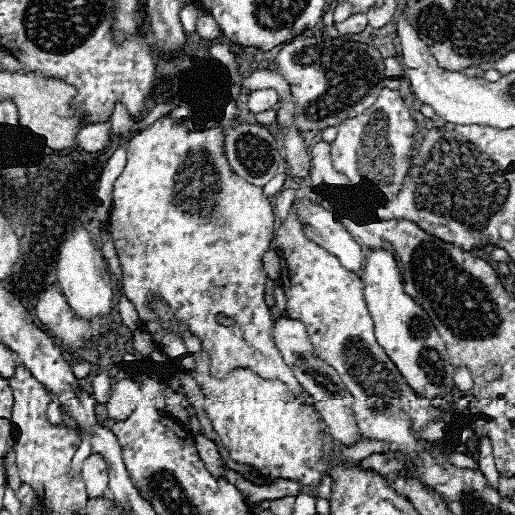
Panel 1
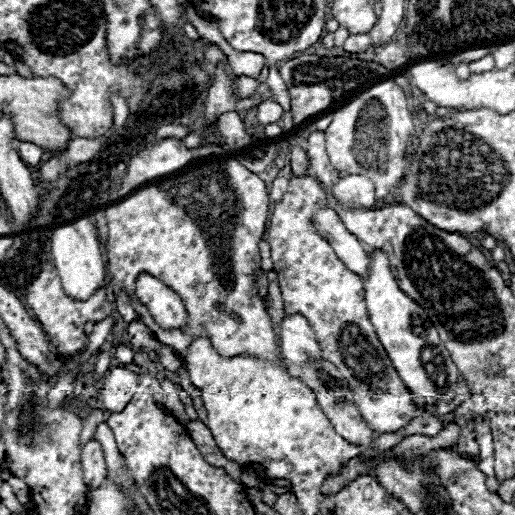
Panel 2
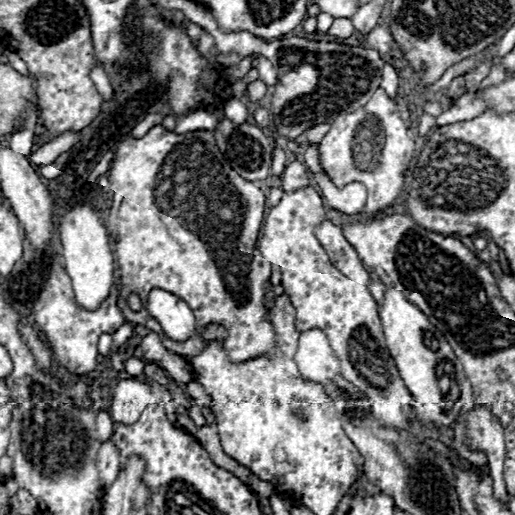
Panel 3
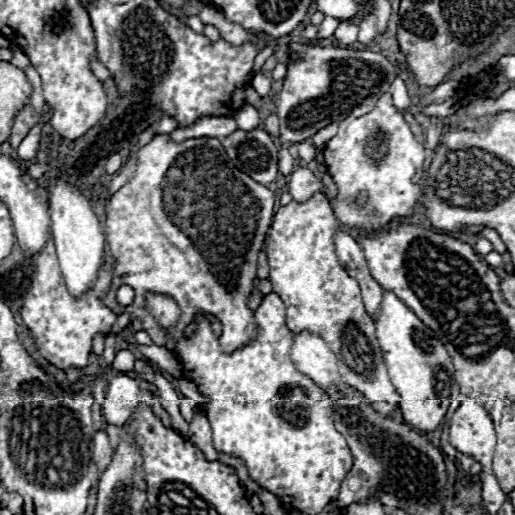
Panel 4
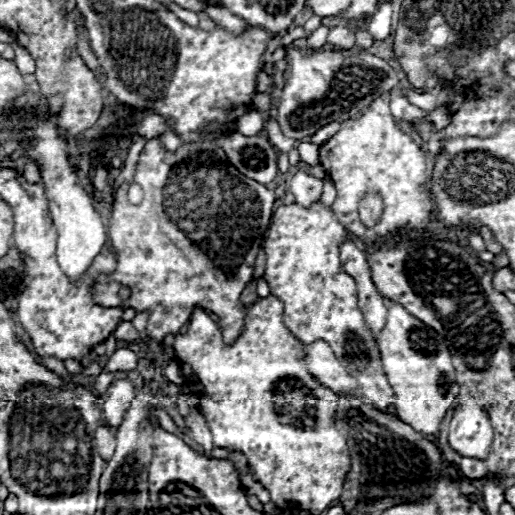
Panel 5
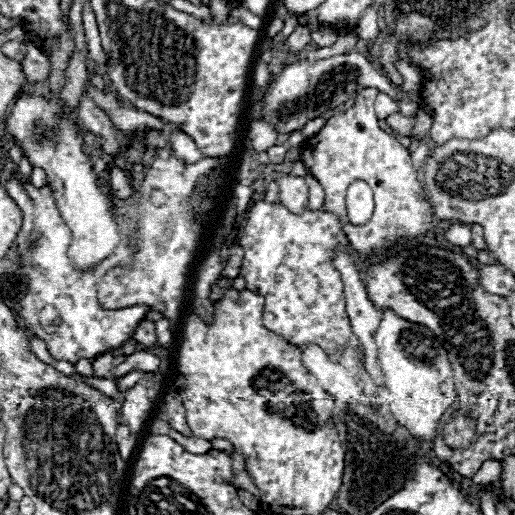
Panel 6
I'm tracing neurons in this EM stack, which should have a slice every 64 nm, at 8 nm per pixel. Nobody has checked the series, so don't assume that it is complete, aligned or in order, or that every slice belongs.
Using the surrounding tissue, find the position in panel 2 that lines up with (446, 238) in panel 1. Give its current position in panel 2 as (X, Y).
(443, 229)

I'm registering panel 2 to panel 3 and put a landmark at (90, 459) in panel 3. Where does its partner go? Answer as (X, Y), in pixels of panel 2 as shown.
(79, 448)

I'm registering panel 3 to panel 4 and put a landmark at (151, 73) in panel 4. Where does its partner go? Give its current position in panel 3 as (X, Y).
(143, 70)

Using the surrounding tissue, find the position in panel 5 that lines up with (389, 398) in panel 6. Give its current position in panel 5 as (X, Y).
(396, 400)

